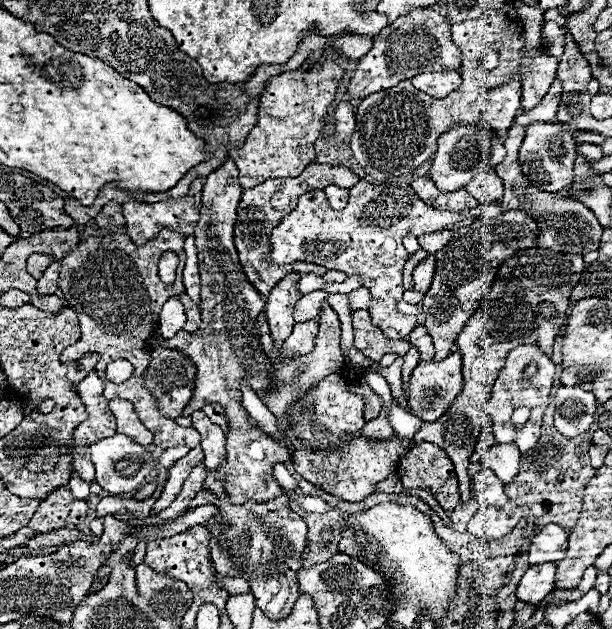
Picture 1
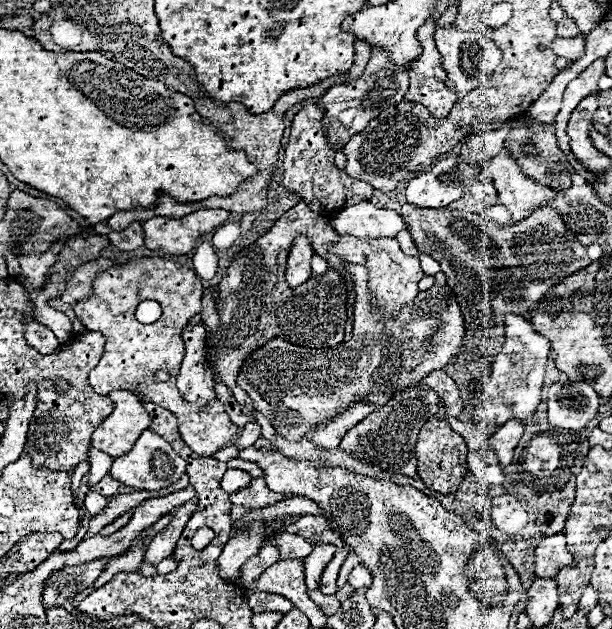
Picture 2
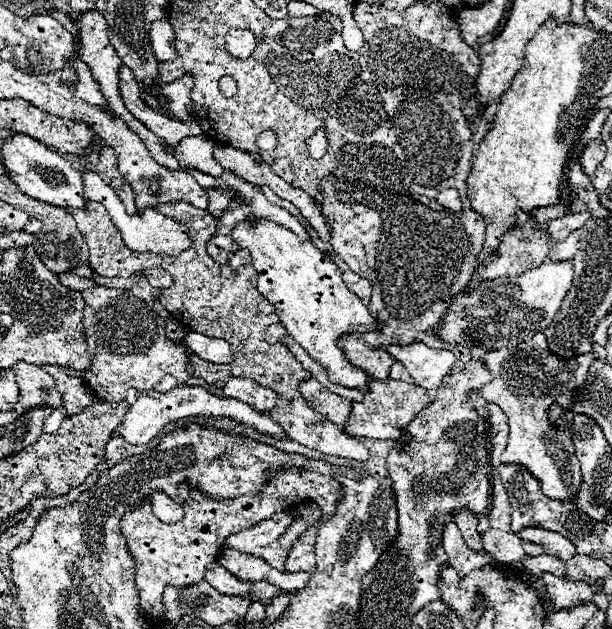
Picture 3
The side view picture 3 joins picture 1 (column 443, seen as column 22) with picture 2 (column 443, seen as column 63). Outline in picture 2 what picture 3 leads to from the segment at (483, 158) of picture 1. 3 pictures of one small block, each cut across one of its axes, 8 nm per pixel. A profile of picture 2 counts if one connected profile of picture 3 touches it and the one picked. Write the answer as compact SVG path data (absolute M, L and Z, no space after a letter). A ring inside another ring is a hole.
M460 156L440 158L430 172L410 180L406 200L420 208L444 208L458 200L468 182L474 182L478 174L478 168Z

